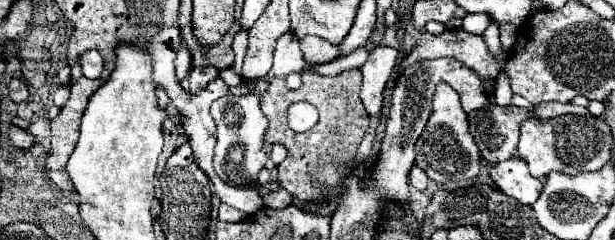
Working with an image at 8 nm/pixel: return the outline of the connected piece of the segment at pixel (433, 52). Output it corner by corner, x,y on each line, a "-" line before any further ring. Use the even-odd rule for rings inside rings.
446,29
446,31
444,31
442,35
438,35
438,37
424,31
424,33
420,35
420,39
418,39
414,51
398,65
398,75
400,75
406,67
410,67
410,63
418,63
418,61
424,61
424,59
438,59
438,57
454,57
454,59
458,59
460,63
464,63
468,69
472,69
474,73
480,75
480,79
484,81
486,93
488,93
488,95
494,95
494,79
496,79
496,75
498,75
498,63
496,63
494,57
488,53
484,39
482,39
480,35
472,35
472,33
464,31
464,29

